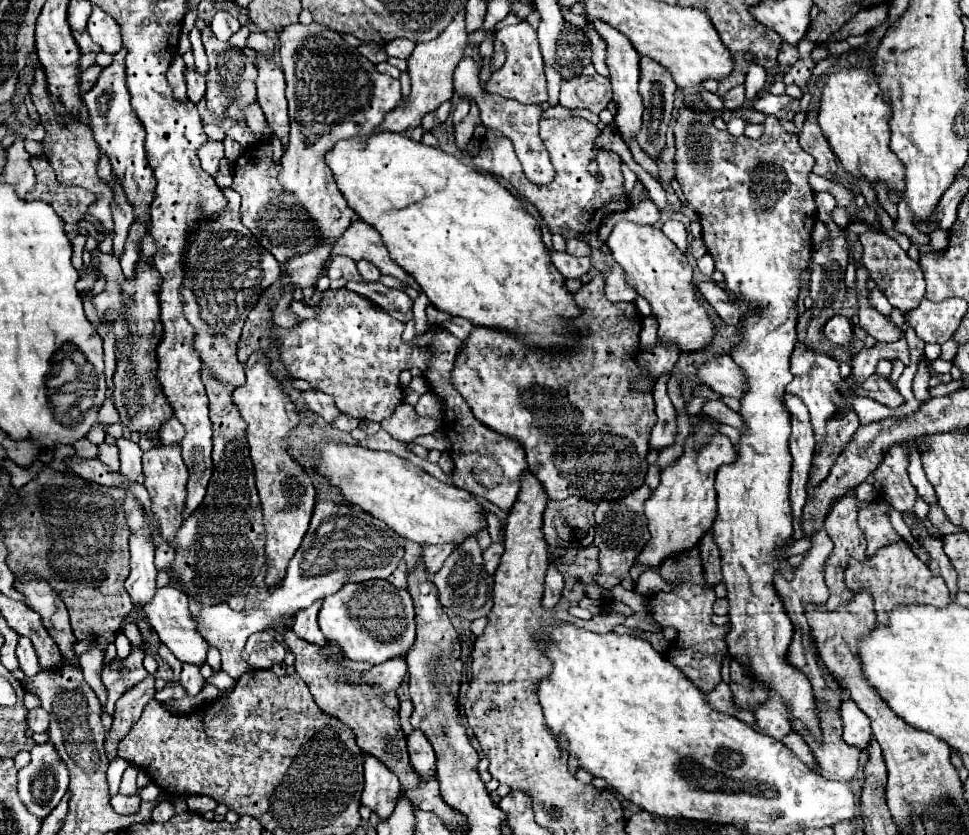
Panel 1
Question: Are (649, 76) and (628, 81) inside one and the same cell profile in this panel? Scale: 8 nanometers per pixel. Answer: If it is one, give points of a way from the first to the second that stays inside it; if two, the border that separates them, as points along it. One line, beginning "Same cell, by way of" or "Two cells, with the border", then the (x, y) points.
Two cells, with the border (636, 138), (637, 134), (639, 134), (640, 132), (640, 127), (642, 124), (642, 115), (644, 112), (642, 96), (638, 91), (641, 57)

